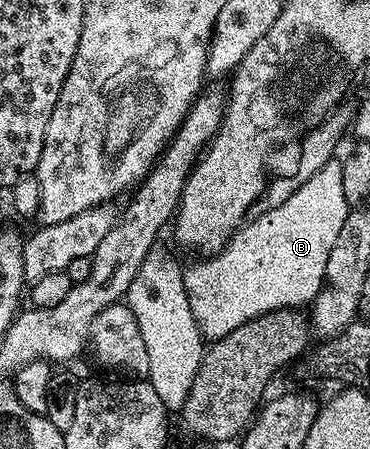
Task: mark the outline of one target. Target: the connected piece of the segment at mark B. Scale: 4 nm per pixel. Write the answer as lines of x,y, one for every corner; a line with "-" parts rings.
342,160
327,161
322,166
316,168
315,174
301,186
296,193
287,193
285,203
281,203
276,209
271,209
268,213
260,213
254,219
248,220
236,232
235,236
227,242
214,255
208,256
206,259
199,259
196,265
187,265
183,278
185,279
185,295
189,295
189,307
193,307
193,319
197,319
197,327
202,331
204,338
216,339
223,337
239,327
243,323
249,323
250,320
257,319
259,316
265,315
267,312
275,312
278,309
294,309
296,307
306,306
315,300
320,289
323,288
323,276
325,275
325,263
329,263
329,251
333,251
333,242
337,240
337,235
341,232
341,223
345,223
349,206
345,199
345,187
341,187
341,167

